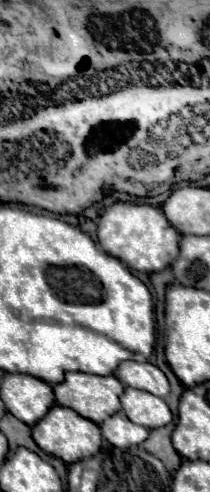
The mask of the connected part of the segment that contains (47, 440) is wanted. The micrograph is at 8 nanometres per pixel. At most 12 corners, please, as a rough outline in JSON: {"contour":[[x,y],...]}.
{"contour":[[54,405],[34,427],[36,445],[76,463],[100,451],[100,427]]}

